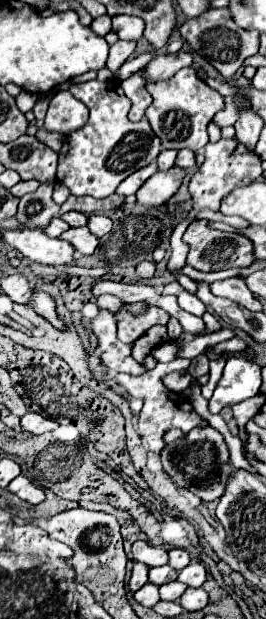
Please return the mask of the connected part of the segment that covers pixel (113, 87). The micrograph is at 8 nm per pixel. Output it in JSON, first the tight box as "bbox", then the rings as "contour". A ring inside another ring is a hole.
{"bbox":[56,82,160,198],"contour":[[[82,82],[72,84],[70,92],[88,106],[90,118],[80,130],[74,130],[66,136],[62,150],[58,152],[58,172],[56,180],[66,184],[74,196],[94,196],[106,198],[114,194],[118,184],[126,180],[132,172],[148,166],[160,154],[160,138],[152,134],[152,128],[146,120],[130,122],[128,110],[130,102],[124,96],[120,82]]]}

